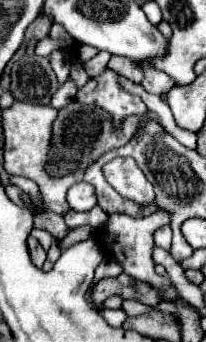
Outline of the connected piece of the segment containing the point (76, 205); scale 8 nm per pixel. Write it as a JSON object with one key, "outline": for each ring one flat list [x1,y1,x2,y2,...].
{"outline":[[79,182,67,190,67,202,69,202,69,208,75,212,91,210,97,204,95,188,91,188,91,184,87,182]]}

